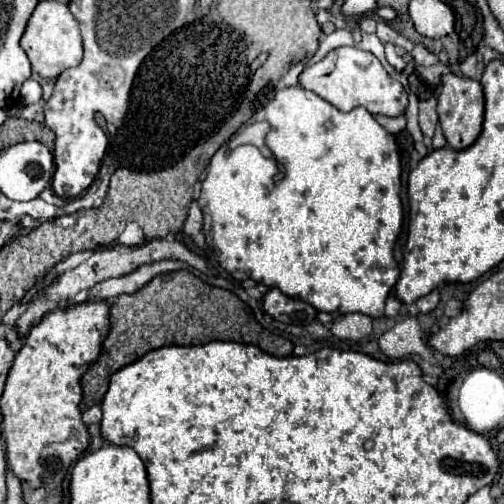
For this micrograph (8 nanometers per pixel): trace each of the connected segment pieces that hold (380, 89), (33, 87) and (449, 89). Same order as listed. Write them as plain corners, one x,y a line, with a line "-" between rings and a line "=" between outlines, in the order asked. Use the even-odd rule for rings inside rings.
343,46
339,50
331,50
321,62
307,66
299,74
299,84
305,90
315,92
329,104
333,104
341,112
351,112
357,106
363,106
371,114
383,114
389,118
401,116
409,104
407,92
401,82
393,80
383,64
365,50
359,50
355,46
=
33,78
25,80
23,86
21,86
21,98
25,104
33,104
33,102
39,102
41,100
41,84
=
445,74
443,76
443,86
439,94
439,122
443,128
443,134
453,150
465,150
469,148
481,134
483,128
483,114
485,114
485,96
483,88
477,80
457,76
457,74

